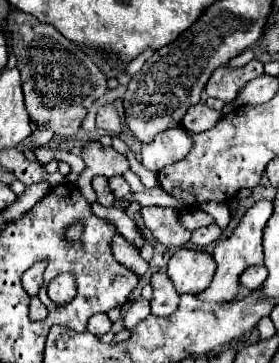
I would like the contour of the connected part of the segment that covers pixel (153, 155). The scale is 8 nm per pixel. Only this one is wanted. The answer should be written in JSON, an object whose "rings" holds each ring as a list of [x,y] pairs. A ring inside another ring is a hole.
{"rings":[[[183,127],[167,129],[159,133],[153,143],[143,145],[141,149],[141,163],[151,171],[161,171],[167,165],[181,161],[193,147],[191,135]]]}

